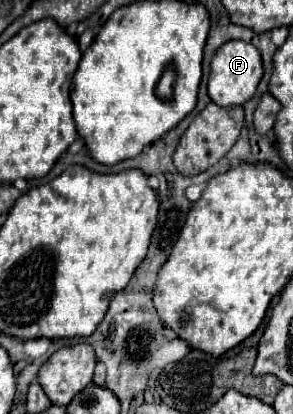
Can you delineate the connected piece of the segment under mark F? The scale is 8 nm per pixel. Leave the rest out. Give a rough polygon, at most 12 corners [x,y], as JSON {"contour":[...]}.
{"contour":[[226,42],[210,62],[208,96],[242,106],[262,78],[260,52]]}

